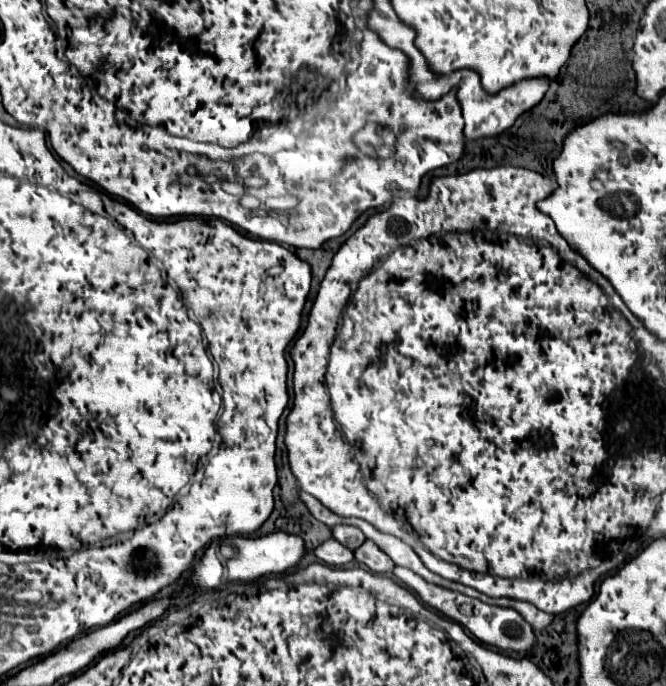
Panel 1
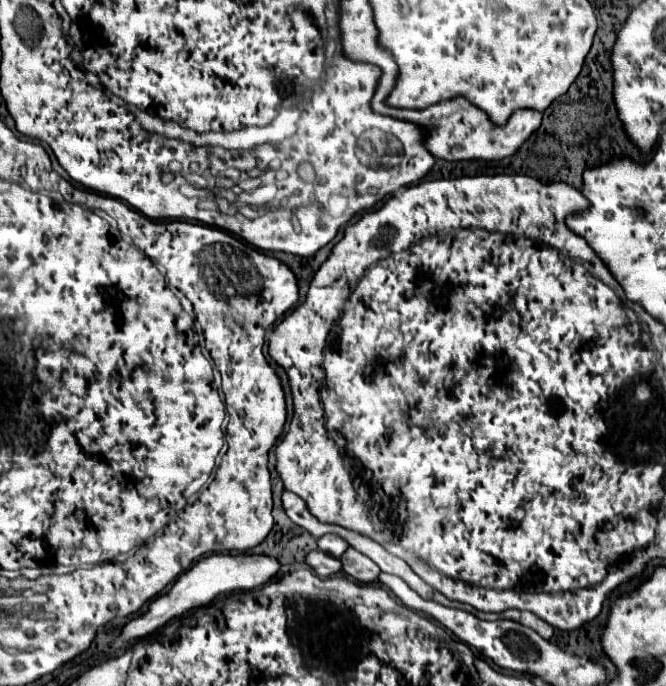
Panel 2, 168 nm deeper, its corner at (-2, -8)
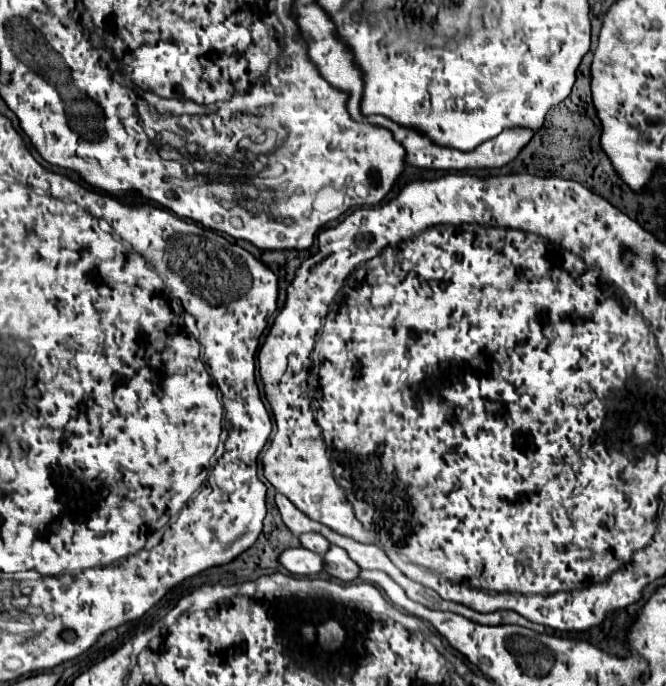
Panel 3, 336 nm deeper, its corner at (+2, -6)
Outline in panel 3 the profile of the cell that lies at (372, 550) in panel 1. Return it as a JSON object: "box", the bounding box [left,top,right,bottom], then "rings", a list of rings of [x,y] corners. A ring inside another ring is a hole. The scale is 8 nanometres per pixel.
{"box":[324,546,360,582],"rings":[[[330,546],[324,554],[324,570],[342,582],[352,582],[360,574],[360,566],[340,546]]]}

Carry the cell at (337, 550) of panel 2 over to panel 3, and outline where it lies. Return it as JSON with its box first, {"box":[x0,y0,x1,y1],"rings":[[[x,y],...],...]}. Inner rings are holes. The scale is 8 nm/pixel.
{"box":[300,534,330,556],"rings":[[[302,534],[300,542],[302,542],[304,548],[308,548],[308,550],[320,554],[320,556],[324,556],[328,552],[328,548],[330,548],[330,542],[320,534]]]}

